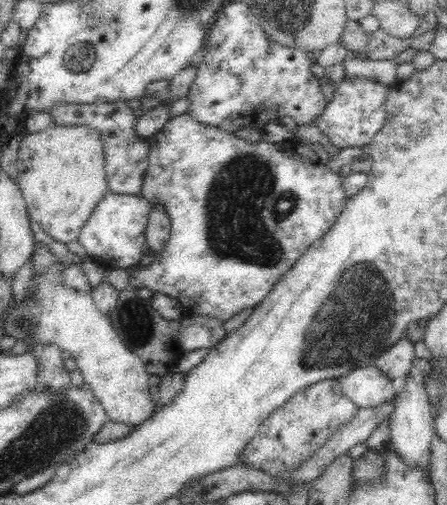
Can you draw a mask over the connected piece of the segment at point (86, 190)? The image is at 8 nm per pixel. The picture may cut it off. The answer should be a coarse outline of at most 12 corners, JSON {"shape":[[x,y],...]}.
{"shape":[[23,131],[17,181],[30,220],[77,241],[108,192],[101,133]]}

